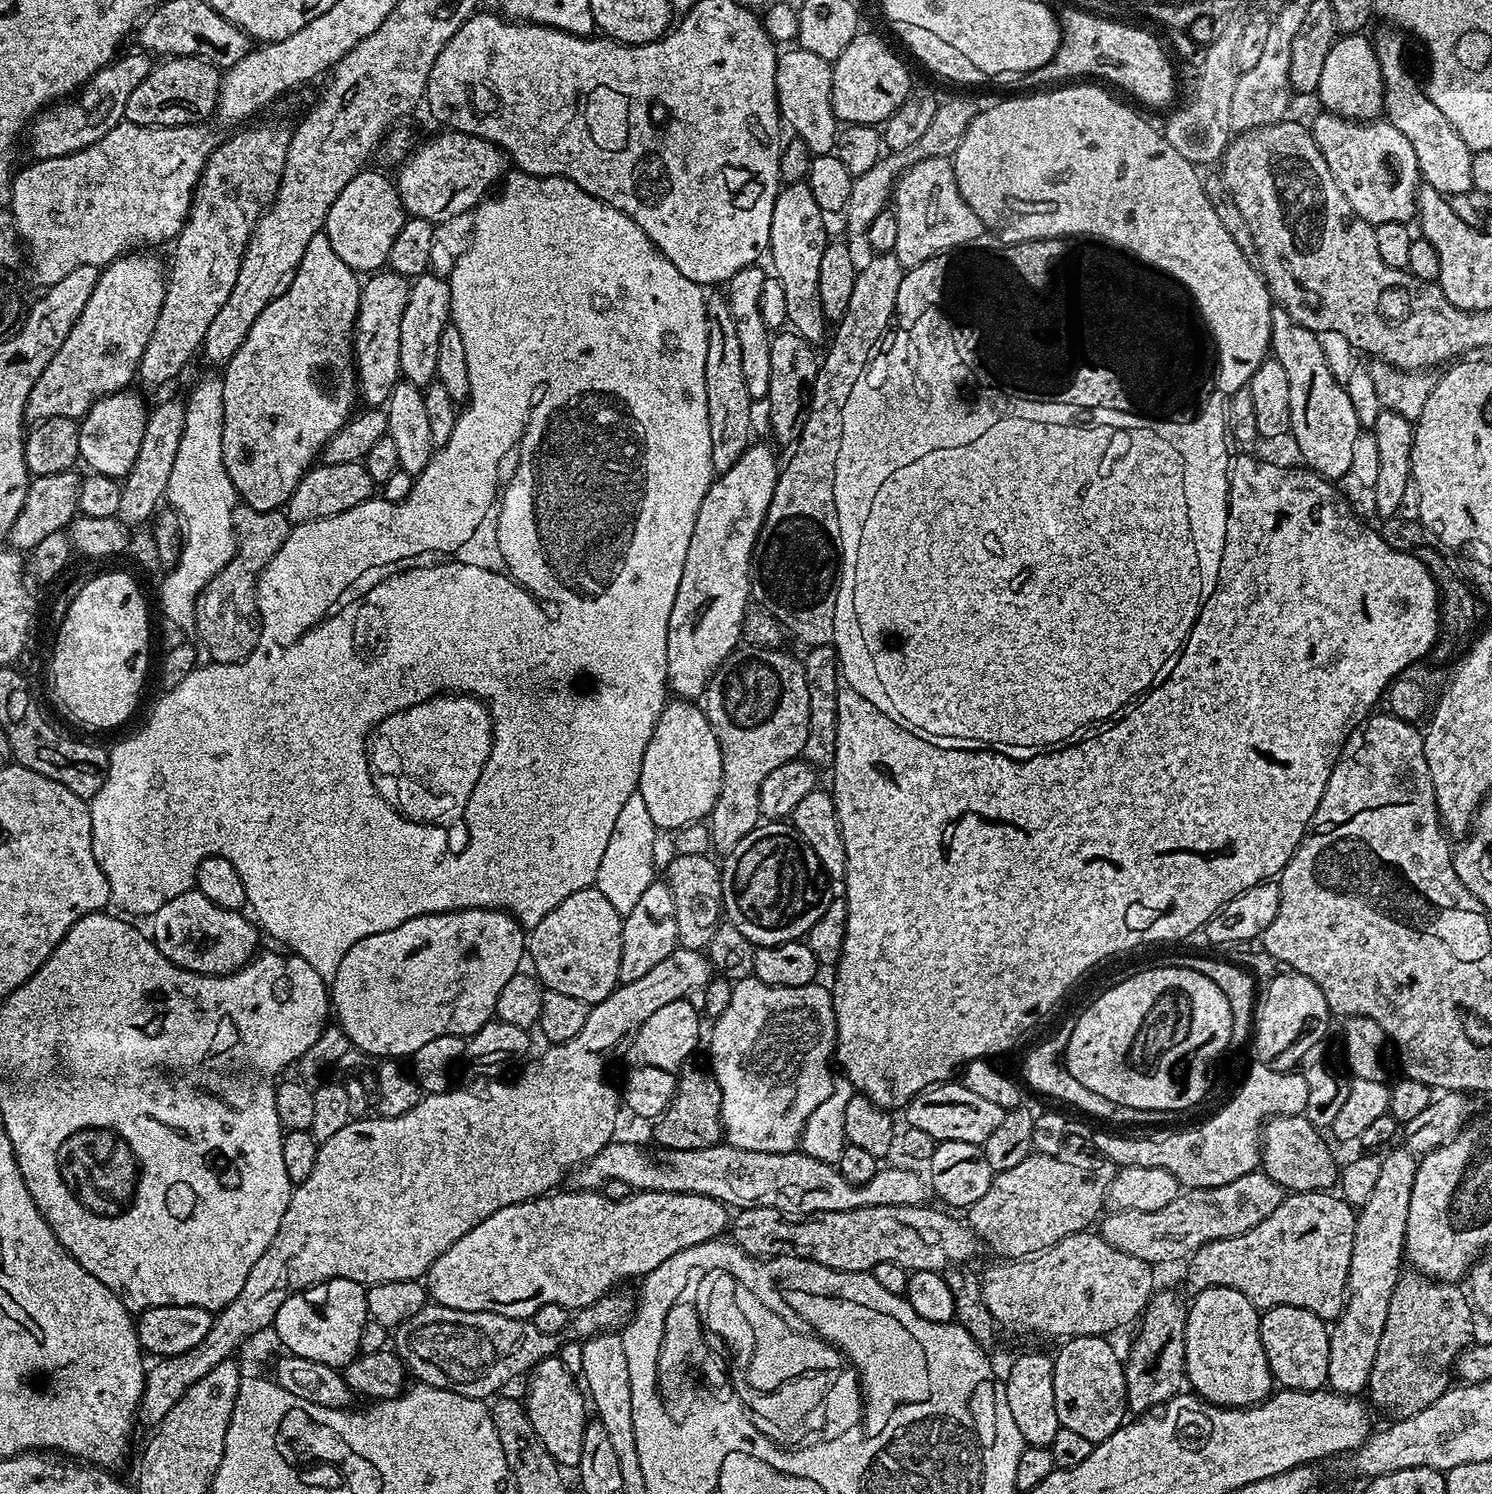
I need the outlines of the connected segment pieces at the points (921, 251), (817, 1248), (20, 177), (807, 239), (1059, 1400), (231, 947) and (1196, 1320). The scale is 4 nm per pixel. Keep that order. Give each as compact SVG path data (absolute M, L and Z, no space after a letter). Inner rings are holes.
M946 156L926 158L905 171L896 181L894 211L898 222L894 255L905 270L935 256L975 245L975 240L986 232L978 214L962 198L951 159Z
M924 1204L910 1206L870 1206L858 1210L841 1212L818 1212L814 1216L789 1218L783 1212L773 1208L741 1208L735 1213L730 1224L731 1243L751 1256L771 1258L785 1255L786 1249L791 1255L804 1260L813 1260L827 1268L843 1272L871 1272L878 1262L894 1262L912 1272L943 1273L951 1265L963 1265L975 1254L978 1241L975 1232L963 1219L955 1220L947 1211L939 1212Z
M125 122L114 126L114 130L110 130L110 134L106 134L104 138L98 138L98 142L94 142L92 146L86 146L74 154L36 160L29 168L24 168L21 172L19 169L12 177L10 211L12 217L16 219L16 229L20 232L23 247L26 249L26 264L32 267L32 276L40 283L40 286L47 286L66 278L66 274L70 274L70 270L74 270L78 266L94 266L103 269L105 264L111 264L119 256L139 249L141 246L148 246L144 244L160 244L163 240L175 241L188 217L192 197L196 195L196 183L200 181L202 170L207 166L212 151L218 145L218 137L216 138L210 129L204 127L206 126L197 123L174 126L173 128L147 128Z
M807 183L786 184L781 187L774 202L774 214L770 222L768 252L770 257L772 256L772 268L776 271L776 280L784 291L784 312L792 323L789 325L813 346L819 345L819 340L824 335L827 337L830 332L830 321L824 316L822 298L818 294L818 266L822 262L822 254L826 246L830 243L830 236L824 229L824 220L826 220L826 214L820 209L818 202L814 202L814 194L810 194Z
M1073 1336L1061 1343L1064 1345L1052 1362L1054 1402L1061 1427L1077 1432L1094 1444L1120 1428L1128 1414L1122 1356L1112 1349L1110 1341L1103 1336Z
M193 890L168 900L150 917L150 938L160 953L178 967L203 976L225 976L228 972L243 968L257 951L257 925L244 914L240 910L231 912L214 906L210 898Z
M1207 1288L1194 1299L1184 1343L1184 1374L1191 1391L1209 1404L1233 1408L1263 1404L1274 1391L1274 1381L1260 1337L1261 1313L1233 1288Z

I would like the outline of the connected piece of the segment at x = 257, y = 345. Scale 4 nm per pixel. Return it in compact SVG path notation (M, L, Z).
M321 230L310 238L310 246L306 246L306 254L302 254L302 262L294 274L294 282L262 314L258 314L258 322L250 326L250 334L246 334L246 342L238 346L234 358L230 358L222 372L224 385L222 386L222 410L224 411L224 425L222 426L222 458L226 470L230 474L230 482L234 482L236 495L243 503L250 505L259 512L275 512L287 505L290 494L298 486L298 482L309 468L317 463L318 457L323 453L326 442L343 424L353 415L358 404L358 381L356 378L356 358L354 355L354 329L356 327L356 315L360 305L360 290L362 284L357 273L352 271L338 254L334 254L334 246L330 246L330 238L327 232Z

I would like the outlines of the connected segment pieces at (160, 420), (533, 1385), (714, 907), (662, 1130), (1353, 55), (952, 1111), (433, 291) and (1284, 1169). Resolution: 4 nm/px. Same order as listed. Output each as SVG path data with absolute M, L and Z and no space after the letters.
M164 400L157 408L153 407L148 414L146 430L142 434L142 446L138 446L138 458L134 458L134 466L123 477L120 490L120 501L116 516L129 528L143 522L152 515L156 506L165 499L170 470L174 468L174 454L178 452L178 442L182 442L182 426L184 425L185 401Z
M554 1355L533 1366L526 1381L526 1411L535 1433L559 1465L568 1470L575 1469L582 1458L583 1434L590 1421L589 1409L584 1409L586 1396L578 1387L577 1377L572 1376L570 1370L566 1370L566 1366L562 1366L559 1355Z
M676 854L668 864L666 883L674 894L674 910L678 922L678 944L681 948L707 949L710 938L714 938L714 930L722 923L724 911L724 895L722 894L722 868L712 861L711 855Z
M693 1058L685 1062L681 1066L676 1078L676 1092L672 1095L670 1106L656 1117L654 1123L651 1125L652 1136L661 1145L664 1150L702 1150L709 1148L715 1144L721 1143L724 1124L720 1120L722 1114L722 1090L716 1081L716 1075L711 1070L711 1067L704 1068L698 1062L699 1059Z
M1344 34L1337 38L1330 54L1326 54L1315 95L1320 96L1323 107L1336 116L1361 122L1377 119L1384 110L1384 79L1375 43L1364 34Z
M945 1082L927 1088L913 1096L906 1106L908 1112L907 1127L917 1128L930 1134L935 1142L949 1140L950 1142L970 1142L983 1146L986 1138L1002 1123L1006 1109L997 1106L979 1094L966 1090L962 1082Z
M425 274L411 281L406 310L402 310L400 339L400 375L412 384L427 386L436 380L438 370L438 338L450 322L450 286L443 275Z
M1301 1114L1298 1116L1274 1116L1265 1123L1262 1129L1262 1171L1268 1175L1275 1184L1294 1192L1319 1192L1328 1190L1337 1183L1338 1164L1328 1149L1328 1144L1323 1140L1321 1129L1316 1128L1308 1121L1308 1117Z

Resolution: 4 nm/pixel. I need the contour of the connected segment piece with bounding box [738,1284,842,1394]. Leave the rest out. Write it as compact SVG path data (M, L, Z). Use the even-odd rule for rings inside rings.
M742 1285L738 1290L738 1304L746 1314L746 1324L750 1326L750 1338L746 1341L748 1352L748 1368L744 1372L744 1384L749 1393L773 1392L788 1381L812 1371L827 1373L830 1368L836 1370L841 1367L842 1353L834 1344L829 1344L811 1331L799 1332L791 1328L780 1316L775 1316L763 1304L761 1293L753 1292L749 1285Z

